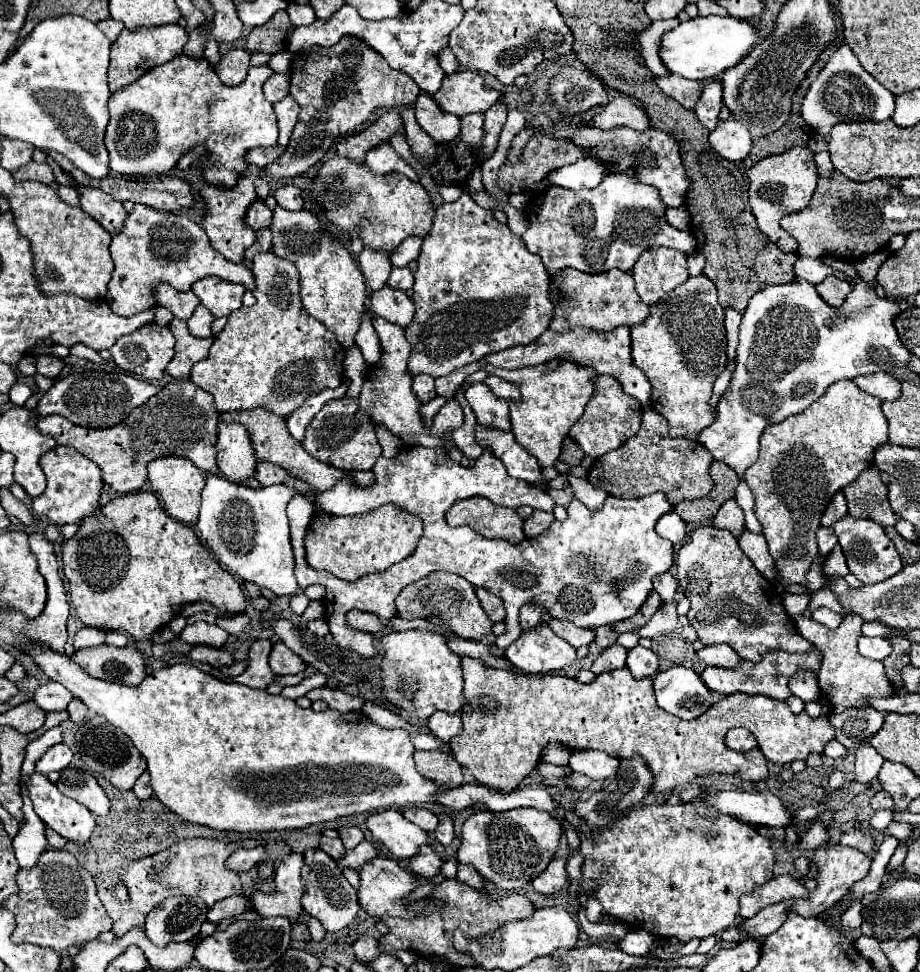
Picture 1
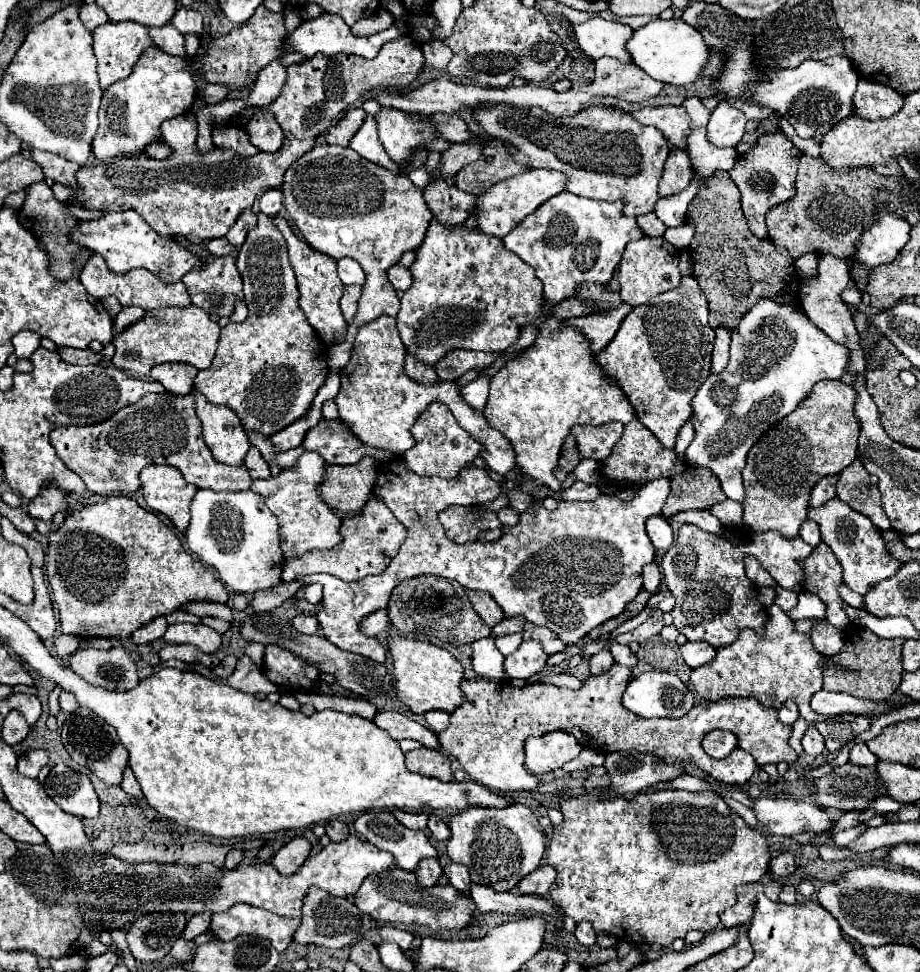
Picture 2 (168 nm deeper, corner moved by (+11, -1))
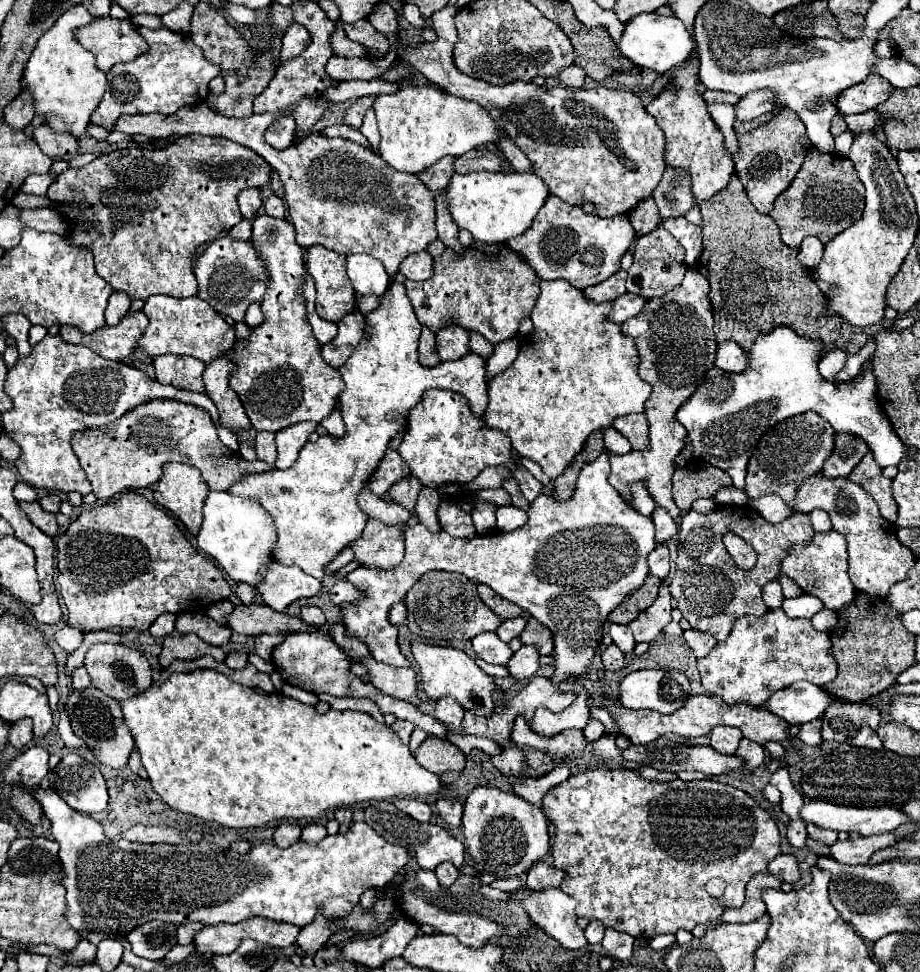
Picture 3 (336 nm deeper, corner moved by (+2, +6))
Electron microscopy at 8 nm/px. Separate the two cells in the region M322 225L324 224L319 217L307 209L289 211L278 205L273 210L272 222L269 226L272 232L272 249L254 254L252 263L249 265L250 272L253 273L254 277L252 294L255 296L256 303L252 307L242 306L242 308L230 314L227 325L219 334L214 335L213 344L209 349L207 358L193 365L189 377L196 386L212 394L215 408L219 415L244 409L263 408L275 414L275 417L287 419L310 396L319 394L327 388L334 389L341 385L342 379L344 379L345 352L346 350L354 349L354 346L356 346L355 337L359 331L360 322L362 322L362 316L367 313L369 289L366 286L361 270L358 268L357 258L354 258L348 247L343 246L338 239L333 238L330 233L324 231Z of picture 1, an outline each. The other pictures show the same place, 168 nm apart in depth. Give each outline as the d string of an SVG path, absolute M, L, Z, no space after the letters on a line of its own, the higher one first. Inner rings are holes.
M275 207L269 229L274 254L295 264L300 274L300 295L303 308L322 326L335 335L345 350L354 349L362 316L367 313L369 289L350 249L322 228L323 222L307 209L299 211Z
M269 249L268 251L254 254L254 258L249 267L254 277L252 294L255 296L256 303L252 307L242 306L242 308L230 314L227 325L225 325L219 334L214 335L213 344L211 349L209 349L207 358L193 365L189 379L191 379L191 382L194 382L196 386L203 388L205 392L212 394L215 408L219 415L244 409L263 408L275 414L275 417L287 419L287 417L290 417L290 415L294 413L294 410L299 409L303 402L306 402L307 398L310 398L310 396L319 394L327 388L334 389L341 385L342 379L344 379L344 358L346 350L336 341L335 335L332 334L332 332L328 332L322 326L321 322L318 322L316 318L309 315L309 313L305 311L305 308L303 308L300 295L300 274L293 262L280 255L274 254L273 250Z

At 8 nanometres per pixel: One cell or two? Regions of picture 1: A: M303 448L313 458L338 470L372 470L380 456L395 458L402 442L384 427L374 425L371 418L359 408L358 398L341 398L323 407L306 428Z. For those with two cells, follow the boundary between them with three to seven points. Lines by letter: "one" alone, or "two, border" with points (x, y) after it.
A: two, border (376, 426), (374, 430), (382, 454)

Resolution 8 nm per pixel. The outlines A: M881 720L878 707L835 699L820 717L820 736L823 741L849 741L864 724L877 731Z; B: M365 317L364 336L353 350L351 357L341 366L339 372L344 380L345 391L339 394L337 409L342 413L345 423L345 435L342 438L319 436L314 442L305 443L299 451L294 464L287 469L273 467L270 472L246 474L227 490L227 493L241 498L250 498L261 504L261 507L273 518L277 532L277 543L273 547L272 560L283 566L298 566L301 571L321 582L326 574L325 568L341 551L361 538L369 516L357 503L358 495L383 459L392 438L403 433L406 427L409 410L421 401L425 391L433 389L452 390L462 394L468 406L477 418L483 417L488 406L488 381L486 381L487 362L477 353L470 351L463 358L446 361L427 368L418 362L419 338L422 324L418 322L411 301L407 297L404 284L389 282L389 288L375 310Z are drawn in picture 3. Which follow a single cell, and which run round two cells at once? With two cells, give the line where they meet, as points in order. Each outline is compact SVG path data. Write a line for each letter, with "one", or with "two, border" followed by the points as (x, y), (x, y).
A: one
B: one

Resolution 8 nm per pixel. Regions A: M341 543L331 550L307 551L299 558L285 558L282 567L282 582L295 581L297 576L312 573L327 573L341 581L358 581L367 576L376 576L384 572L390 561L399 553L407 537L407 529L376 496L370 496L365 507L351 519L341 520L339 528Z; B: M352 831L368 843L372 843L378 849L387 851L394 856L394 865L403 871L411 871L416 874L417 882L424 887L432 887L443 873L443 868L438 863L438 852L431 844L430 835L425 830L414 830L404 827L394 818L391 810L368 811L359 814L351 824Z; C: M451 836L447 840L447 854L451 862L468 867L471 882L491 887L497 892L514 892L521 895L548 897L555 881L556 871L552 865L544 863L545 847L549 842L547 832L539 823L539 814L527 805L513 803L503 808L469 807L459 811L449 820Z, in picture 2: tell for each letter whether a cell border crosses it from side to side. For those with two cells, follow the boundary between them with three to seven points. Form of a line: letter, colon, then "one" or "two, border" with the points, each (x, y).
A: one
B: two, border (436, 858), (422, 858), (412, 871)
C: two, border (543, 862), (517, 883), (516, 890)

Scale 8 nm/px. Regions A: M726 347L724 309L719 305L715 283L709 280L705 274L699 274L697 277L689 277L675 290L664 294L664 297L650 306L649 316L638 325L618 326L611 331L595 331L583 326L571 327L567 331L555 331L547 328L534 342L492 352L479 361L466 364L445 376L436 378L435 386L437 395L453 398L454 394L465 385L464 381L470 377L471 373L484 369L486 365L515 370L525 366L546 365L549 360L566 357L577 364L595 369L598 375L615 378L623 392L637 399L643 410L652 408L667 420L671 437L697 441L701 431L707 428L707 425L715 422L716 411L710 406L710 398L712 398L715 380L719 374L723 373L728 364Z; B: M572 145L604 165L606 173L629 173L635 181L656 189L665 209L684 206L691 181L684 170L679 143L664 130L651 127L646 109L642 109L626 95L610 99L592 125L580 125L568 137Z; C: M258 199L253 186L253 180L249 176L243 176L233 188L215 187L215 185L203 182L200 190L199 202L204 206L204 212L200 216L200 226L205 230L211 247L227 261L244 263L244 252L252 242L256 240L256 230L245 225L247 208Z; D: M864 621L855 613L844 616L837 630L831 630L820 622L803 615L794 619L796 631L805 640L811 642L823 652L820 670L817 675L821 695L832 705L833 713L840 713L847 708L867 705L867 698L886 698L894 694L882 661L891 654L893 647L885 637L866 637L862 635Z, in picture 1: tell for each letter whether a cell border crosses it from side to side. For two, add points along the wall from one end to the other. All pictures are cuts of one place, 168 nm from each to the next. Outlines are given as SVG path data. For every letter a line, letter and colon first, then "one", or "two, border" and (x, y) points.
A: two, border (630, 327), (630, 358), (643, 372), (651, 386), (649, 394), (649, 405), (651, 407)
B: two, border (592, 125), (603, 129), (625, 125), (641, 131), (650, 127)
C: one
D: two, border (862, 635), (856, 641), (857, 650), (863, 656), (881, 661)

